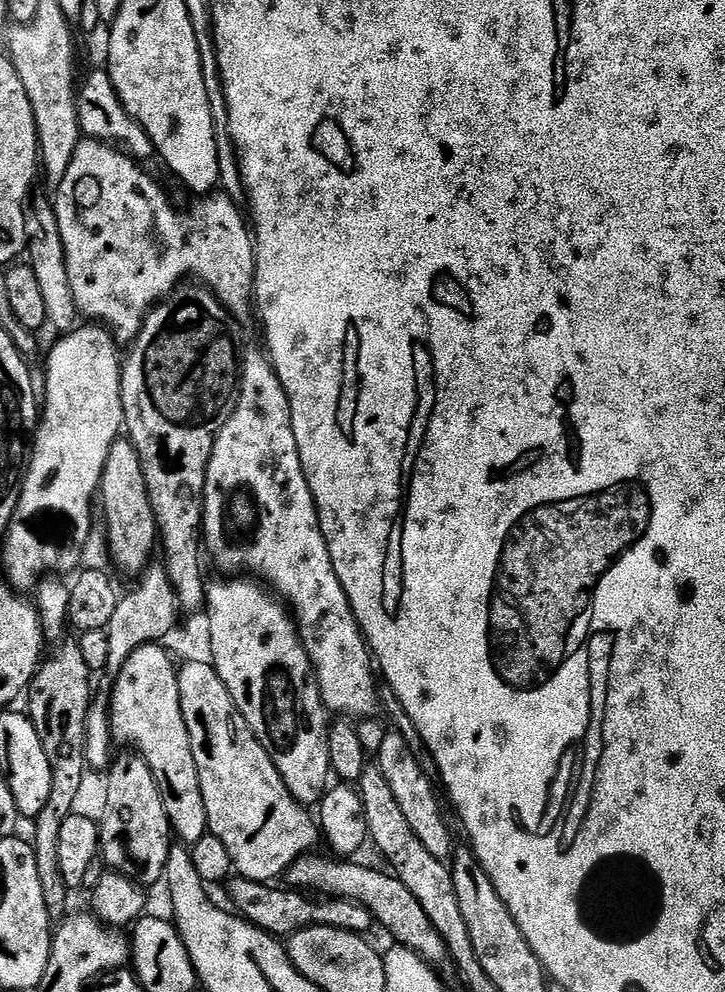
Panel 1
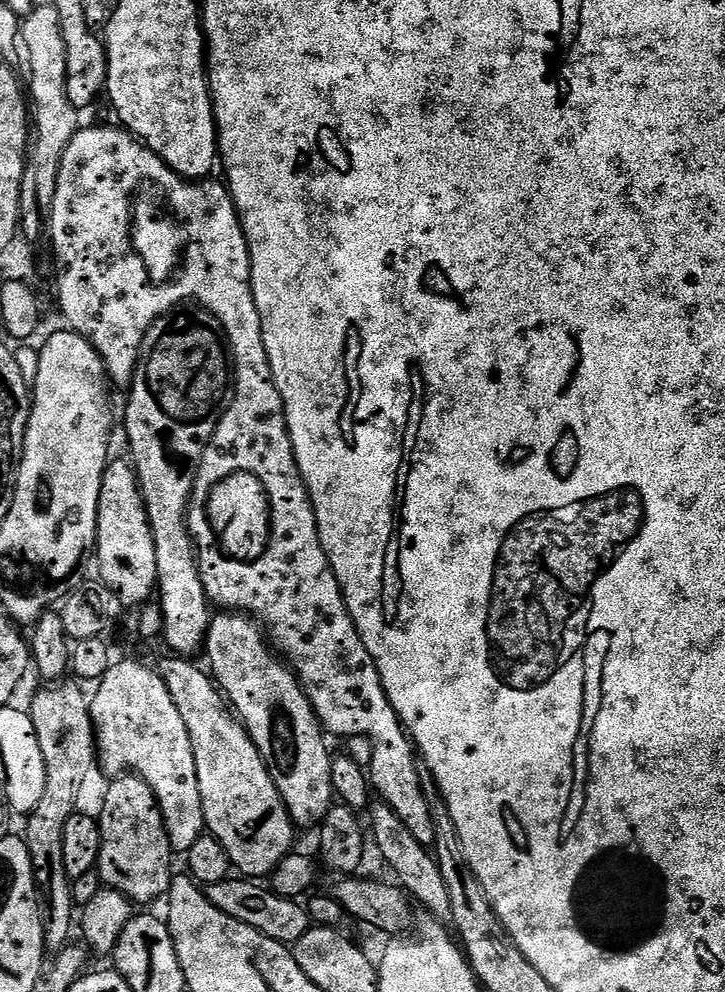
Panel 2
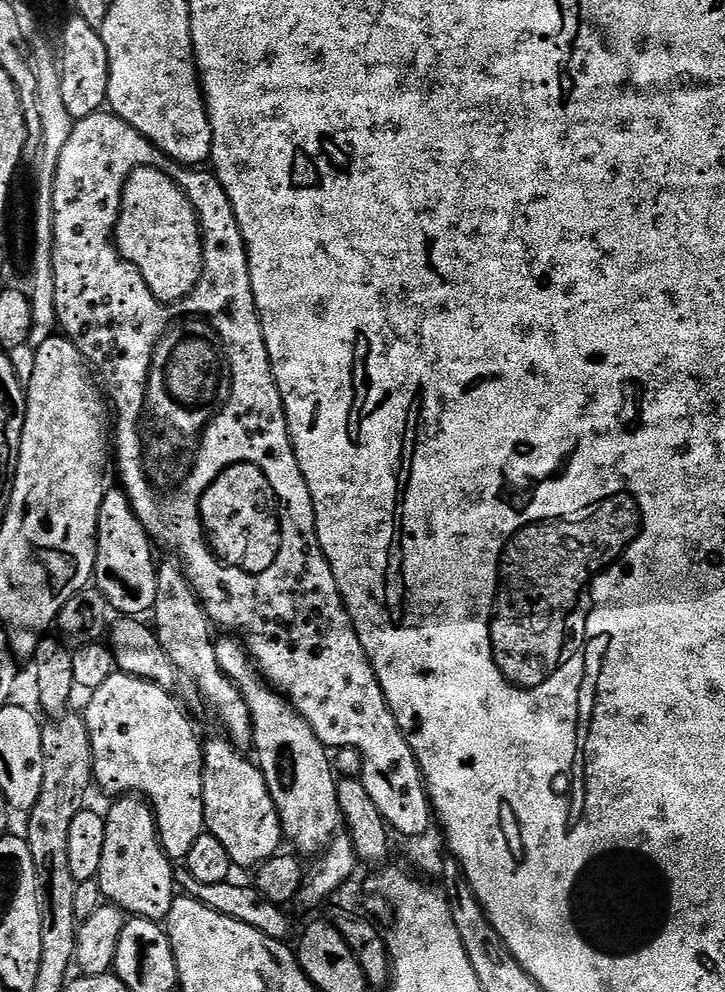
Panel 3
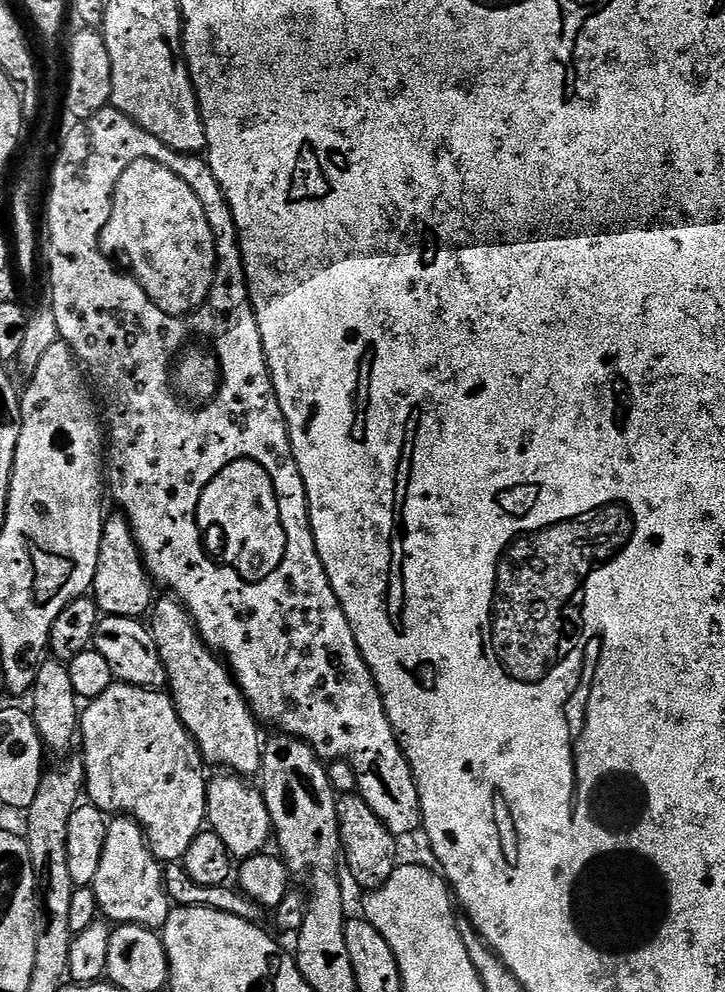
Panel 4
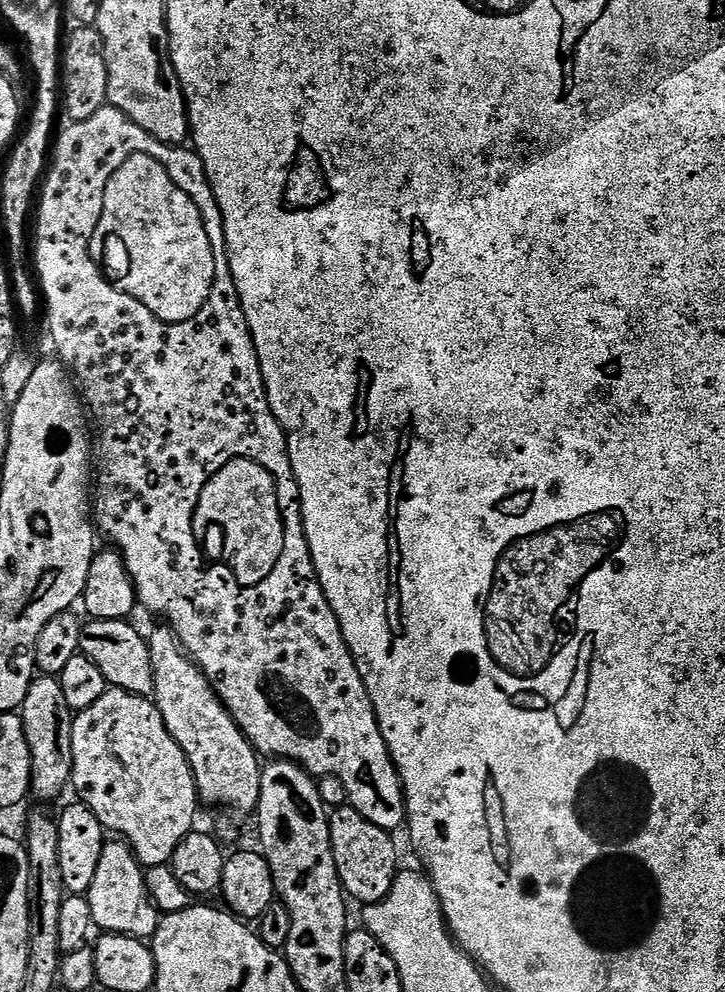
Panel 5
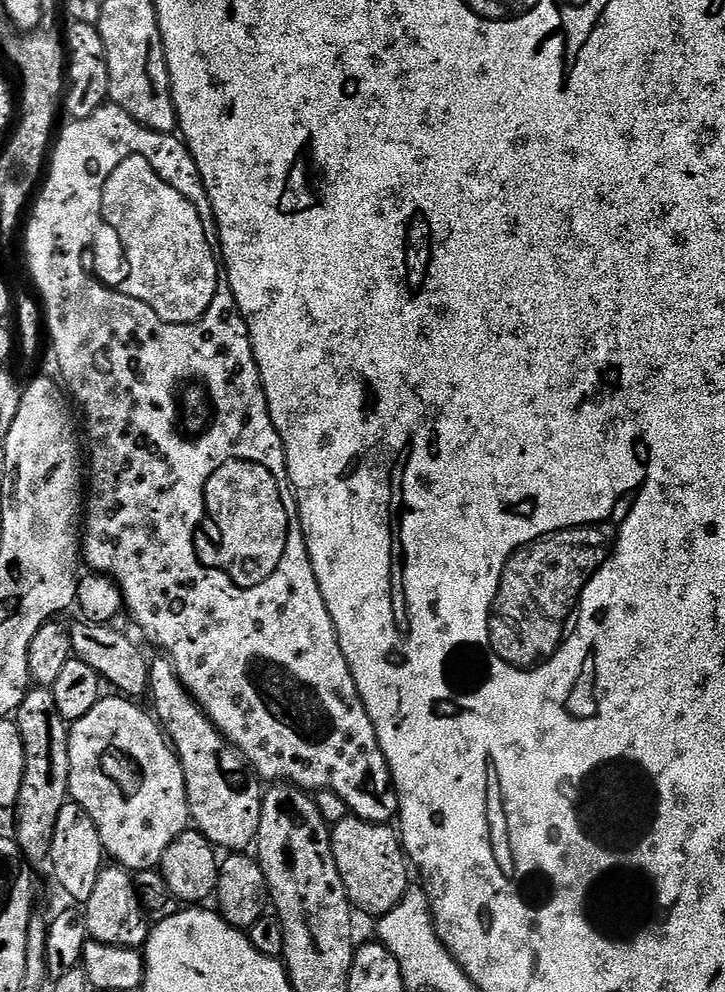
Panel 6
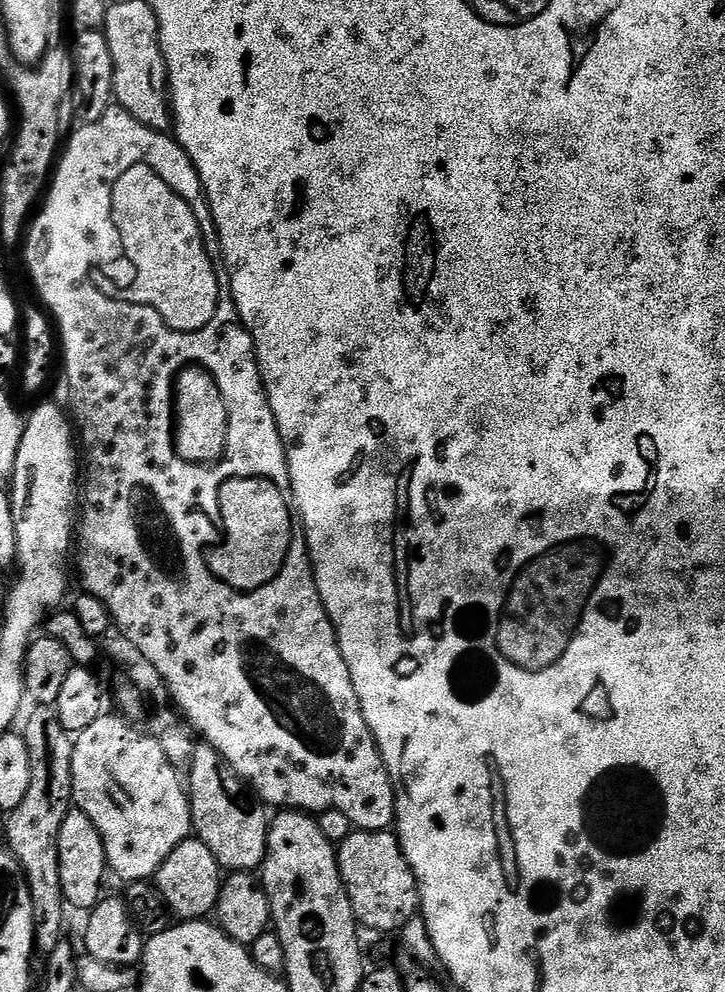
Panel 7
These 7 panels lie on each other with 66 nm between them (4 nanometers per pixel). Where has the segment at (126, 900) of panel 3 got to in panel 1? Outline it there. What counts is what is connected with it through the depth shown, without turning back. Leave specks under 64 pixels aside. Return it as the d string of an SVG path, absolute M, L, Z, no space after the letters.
M124 750L110 765L108 789L104 792L104 817L99 817L100 855L107 867L130 877L141 886L165 879L174 847L172 823L164 805L161 781L135 750Z

